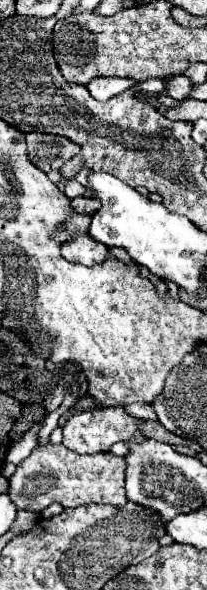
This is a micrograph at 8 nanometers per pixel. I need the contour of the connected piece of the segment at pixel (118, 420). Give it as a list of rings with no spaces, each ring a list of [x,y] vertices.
[[[111,406],[111,408],[93,408],[83,410],[79,414],[69,416],[69,420],[63,426],[63,446],[77,452],[77,454],[95,454],[95,452],[109,452],[109,448],[119,440],[133,440],[133,442],[145,442],[147,438],[141,432],[141,420],[127,414],[123,406]]]

